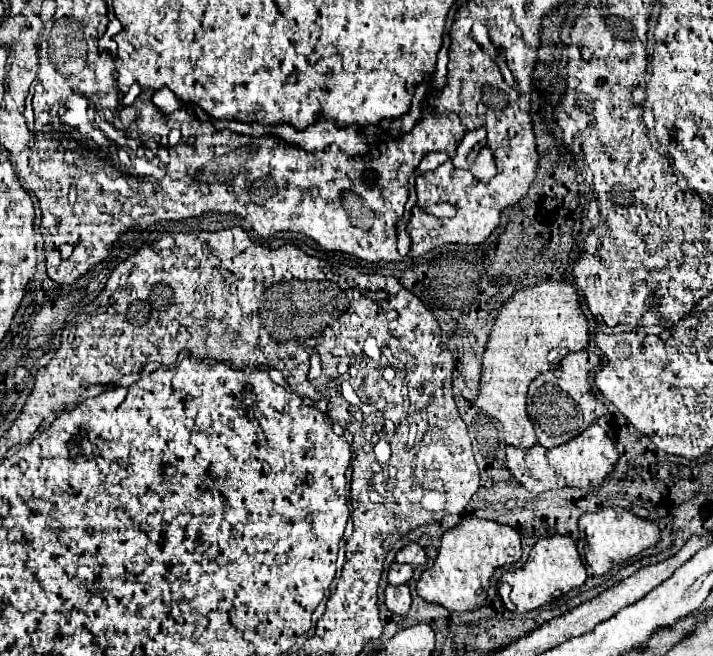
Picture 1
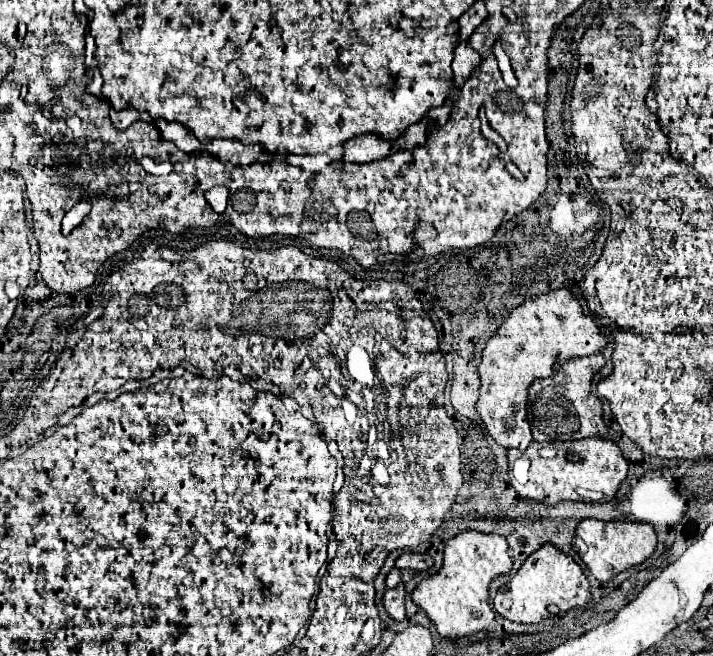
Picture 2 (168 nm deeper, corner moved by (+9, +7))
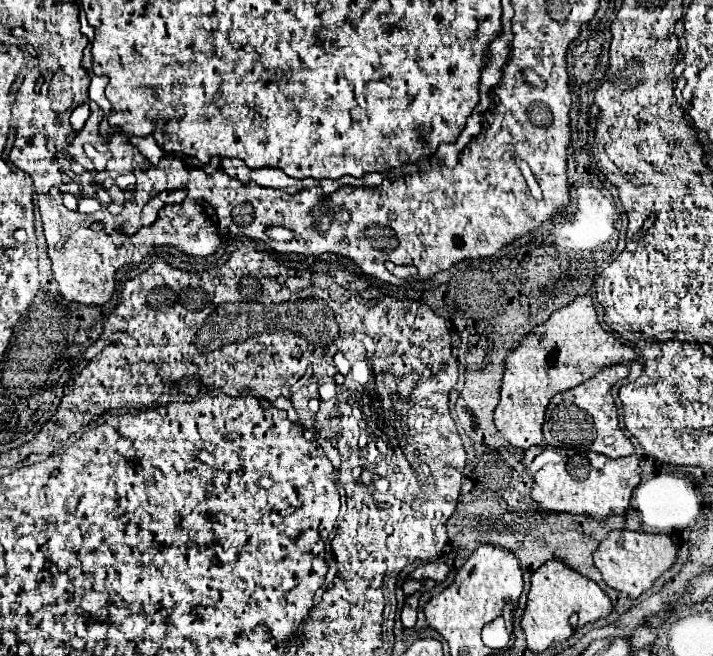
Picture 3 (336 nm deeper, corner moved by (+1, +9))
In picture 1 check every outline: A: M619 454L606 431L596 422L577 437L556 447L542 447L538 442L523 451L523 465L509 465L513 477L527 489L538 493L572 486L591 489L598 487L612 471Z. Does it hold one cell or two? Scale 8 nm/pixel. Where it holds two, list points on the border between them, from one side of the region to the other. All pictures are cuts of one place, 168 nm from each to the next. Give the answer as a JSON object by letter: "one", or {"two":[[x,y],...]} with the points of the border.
{"A":"one"}

